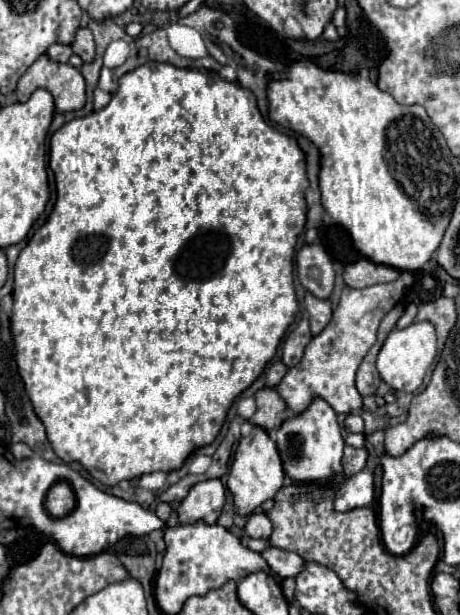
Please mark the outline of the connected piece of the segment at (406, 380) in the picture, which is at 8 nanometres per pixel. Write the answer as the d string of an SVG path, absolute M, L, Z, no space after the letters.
M413 322L409 328L403 330L393 330L379 356L377 356L377 372L381 380L393 390L393 392L415 392L421 384L423 378L429 370L429 366L435 360L437 352L437 338L435 338L435 328L431 322Z

